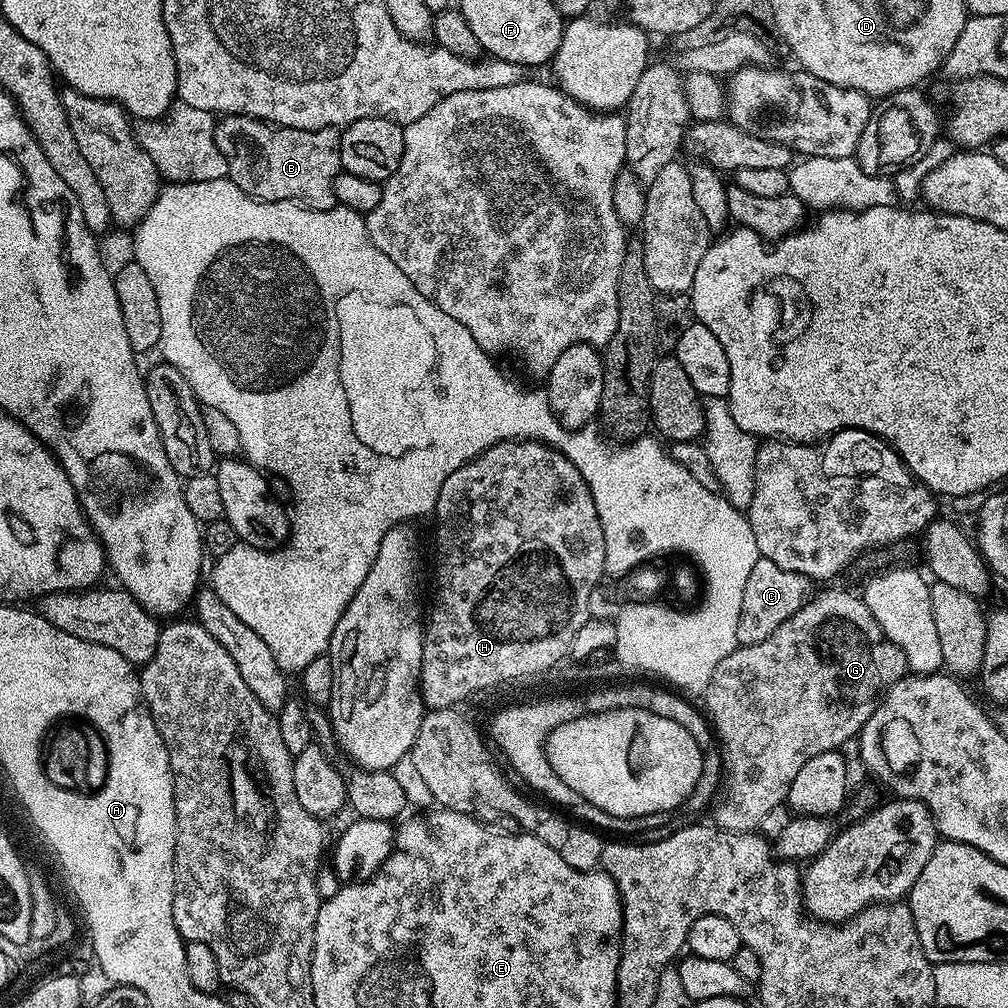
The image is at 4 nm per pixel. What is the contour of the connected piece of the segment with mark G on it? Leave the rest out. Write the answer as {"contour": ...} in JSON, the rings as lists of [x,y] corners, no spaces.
{"contour":[[[832,588],[829,592],[819,592],[817,591],[808,599],[786,622],[782,622],[782,626],[778,626],[778,630],[774,630],[774,634],[770,634],[770,638],[762,638],[762,642],[753,644],[740,644],[730,655],[722,658],[722,662],[718,662],[718,666],[714,670],[714,678],[708,683],[707,692],[703,693],[702,700],[705,704],[703,707],[706,709],[706,715],[718,741],[718,747],[724,756],[722,791],[714,804],[714,809],[716,808],[715,827],[724,828],[728,832],[756,832],[762,818],[766,818],[766,814],[770,814],[770,810],[781,807],[787,801],[790,782],[794,782],[798,770],[802,770],[802,766],[806,766],[806,762],[810,762],[810,758],[814,758],[814,754],[843,749],[845,747],[843,744],[851,736],[852,739],[859,737],[870,714],[876,709],[878,697],[885,685],[904,679],[909,671],[906,654],[902,654],[902,650],[898,650],[898,646],[894,646],[894,642],[886,639],[878,622],[874,622],[874,614],[870,614],[870,610],[857,593],[855,596],[854,593],[843,592],[840,588]]]}

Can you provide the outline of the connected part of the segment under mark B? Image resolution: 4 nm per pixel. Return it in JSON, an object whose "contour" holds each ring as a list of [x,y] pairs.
{"contour":[[[221,115],[216,122],[216,141],[220,153],[226,158],[228,163],[227,179],[234,181],[237,186],[248,196],[253,196],[255,200],[290,200],[299,202],[306,208],[313,208],[319,212],[325,212],[337,207],[336,195],[334,194],[334,178],[341,172],[340,166],[340,132],[335,127],[313,128],[312,130],[302,130],[301,128],[282,128],[273,126],[263,120],[256,120],[253,116],[229,116]]]}

